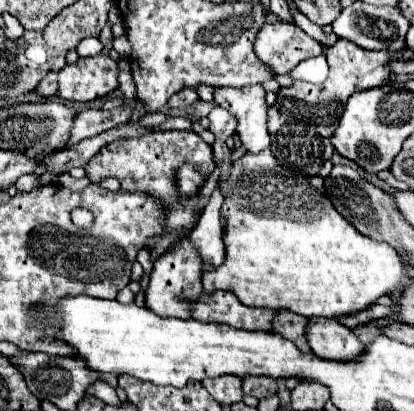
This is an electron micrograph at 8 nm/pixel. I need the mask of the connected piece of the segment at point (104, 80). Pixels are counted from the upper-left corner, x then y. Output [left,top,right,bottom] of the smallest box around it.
[58,54,118,102]

